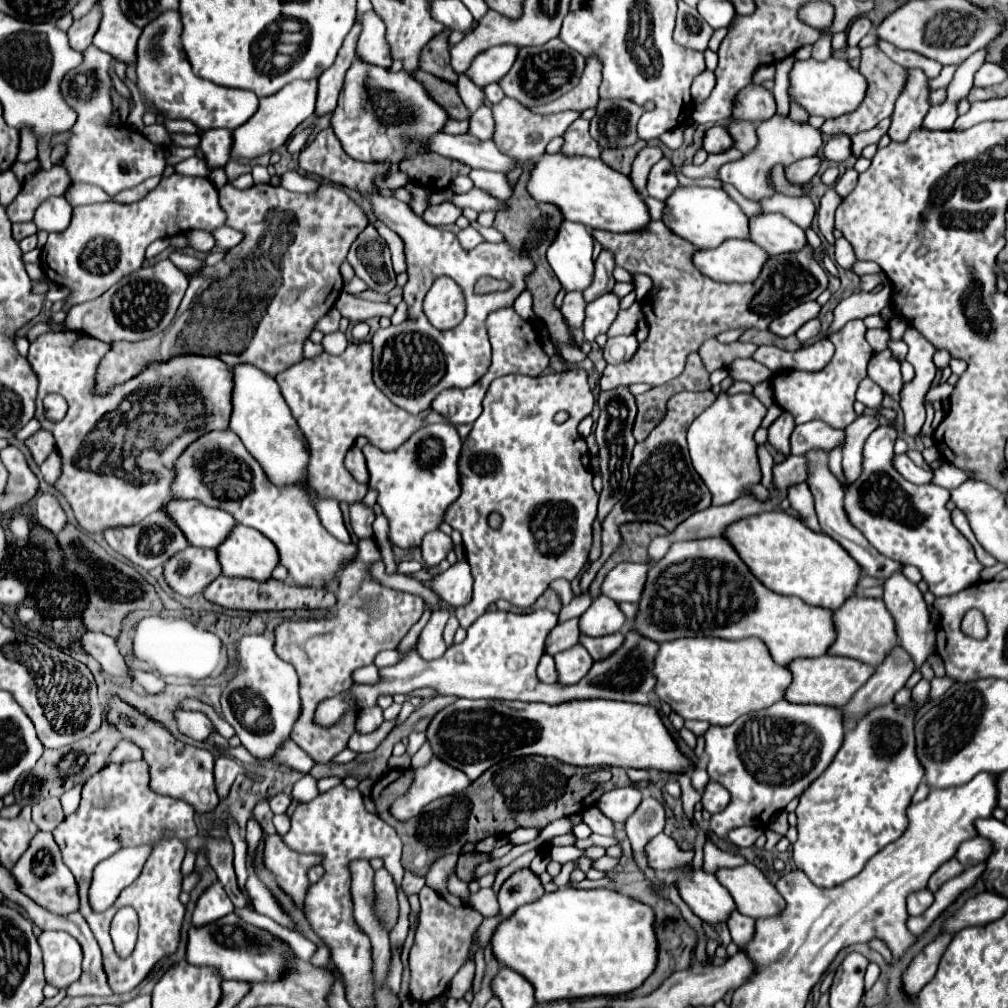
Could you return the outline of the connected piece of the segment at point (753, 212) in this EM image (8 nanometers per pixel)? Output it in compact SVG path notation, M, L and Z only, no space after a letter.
M722 184L723 190L741 206L741 210L749 216L749 218L753 218L753 216L759 216L763 210L761 210L761 204L757 204L757 202L751 202L751 200L747 200L747 198L743 198L731 184Z

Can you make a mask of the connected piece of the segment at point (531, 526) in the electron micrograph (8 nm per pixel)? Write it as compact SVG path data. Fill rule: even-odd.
M569 368L569 370L563 370L563 372L557 372L557 374L541 374L537 378L531 378L531 376L521 376L521 374L515 374L515 376L501 376L497 380L493 380L493 384L489 386L487 394L485 394L485 400L483 400L483 412L481 416L475 420L473 424L473 430L471 434L465 438L463 442L463 448L461 448L461 458L459 458L459 472L461 472L461 496L457 500L457 504L453 504L453 508L449 508L449 516L445 516L445 522L449 522L453 528L457 528L463 536L463 546L465 546L465 558L471 566L471 574L473 574L473 600L463 606L463 608L457 608L455 610L455 616L461 624L461 628L469 628L481 614L487 612L487 606L495 604L497 600L507 600L511 602L513 606L517 608L529 608L533 604L533 600L537 600L553 580L557 578L565 578L565 580L573 580L581 570L583 566L587 564L587 558L589 558L589 548L592 546L592 525L597 517L597 498L599 494L593 490L591 486L591 478L593 478L593 472L591 472L591 456L589 456L589 448L587 448L587 442L583 440L583 436L577 432L577 424L583 416L591 414L593 410L593 404L595 404L595 398L591 394L591 388L587 384L587 372L583 368ZM557 412L569 412L569 418L567 422L563 424L555 424L553 422L553 416ZM491 512L499 512L503 516L503 524L501 528L493 530L489 524L487 524L487 516Z

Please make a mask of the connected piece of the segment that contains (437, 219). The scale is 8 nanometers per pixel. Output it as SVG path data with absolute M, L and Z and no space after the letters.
M441 202L435 206L429 206L429 210L425 210L423 220L431 226L447 226L447 224L455 224L455 220L463 214L463 208L455 206L453 202Z

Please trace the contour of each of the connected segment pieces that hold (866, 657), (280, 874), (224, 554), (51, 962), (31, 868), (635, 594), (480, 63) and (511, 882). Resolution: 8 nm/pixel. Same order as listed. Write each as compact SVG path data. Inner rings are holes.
M855 596L853 600L847 600L839 610L835 610L835 624L837 640L833 642L833 648L829 648L829 654L847 656L871 666L879 666L881 660L885 660L887 654L899 644L895 620L889 610L861 610L861 604L855 604Z
M281 834L265 836L265 848L261 854L263 866L271 872L279 884L279 888L295 902L299 910L303 910L305 894L309 890L309 868L323 862L321 854L299 854L291 850Z
M237 526L217 548L223 576L239 576L265 582L279 564L277 546L255 528Z
M43 932L37 938L43 950L45 978L55 988L67 988L81 976L81 946L65 932Z
M39 832L33 838L33 844L27 848L25 856L21 856L21 860L17 862L17 866L13 868L15 878L21 884L21 890L39 906L43 906L45 910L65 916L65 914L73 914L79 912L79 888L77 882L73 878L73 874L69 872L69 868L63 864L61 860L61 852L59 846L55 842L55 838L49 832Z
M617 564L603 582L603 594L617 602L639 602L645 582L647 564Z
M501 44L501 46L487 48L479 56L475 56L475 60L471 62L471 66L467 70L469 78L479 88L483 88L489 82L499 82L513 66L517 50L519 48L513 44Z
M523 868L515 872L499 890L499 906L501 916L509 918L513 912L529 902L535 902L543 896L543 886L539 882L539 876L535 876L529 868Z

